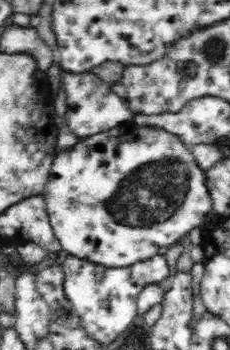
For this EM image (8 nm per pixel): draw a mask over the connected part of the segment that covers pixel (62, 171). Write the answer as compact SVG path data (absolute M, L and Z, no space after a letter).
M130 123L107 129L104 132L93 133L92 136L79 137L78 140L79 142L73 144L69 150L56 147L55 155L52 157L50 175L43 192L54 235L59 241L60 248L65 252L69 252L69 255L101 264L107 268L131 267L133 264L144 262L150 259L151 256L155 256L159 252L159 248L163 248L163 246L171 247L177 243L177 240L183 234L187 234L192 228L201 226L206 222L204 219L210 215L212 207L207 188L203 185L202 169L197 166L186 145L181 144L177 139L173 139L171 134L163 129L139 127L134 123Z

